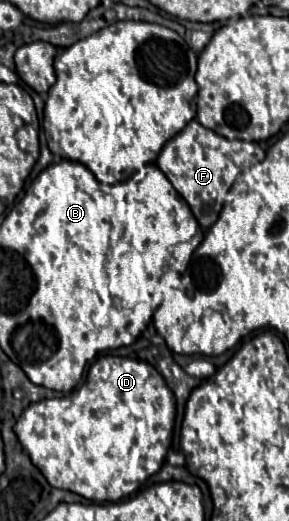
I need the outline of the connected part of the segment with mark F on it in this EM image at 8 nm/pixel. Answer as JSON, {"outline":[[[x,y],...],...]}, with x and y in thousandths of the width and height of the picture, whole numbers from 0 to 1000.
{"outline":[[[668,228],[626,255],[612,255],[557,286],[543,317],[578,336],[578,344],[599,351],[599,359],[633,374],[633,382],[654,390],[689,432],[702,440],[723,440],[751,424],[751,417],[772,401],[779,374],[792,370],[820,336],[869,324],[869,317],[917,309],[931,286],[938,282],[913,288],[886,273],[792,271],[792,267],[751,259],[744,251],[709,248],[702,240],[689,240],[689,232]]]}

